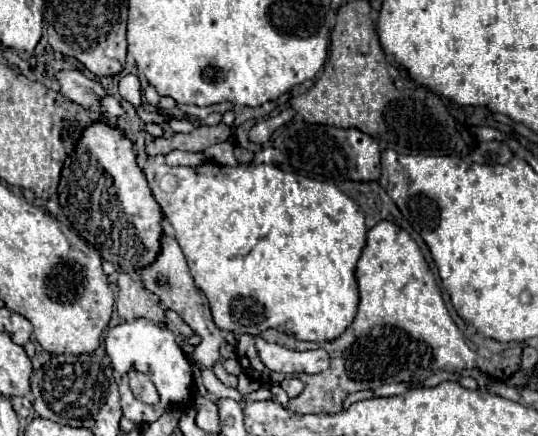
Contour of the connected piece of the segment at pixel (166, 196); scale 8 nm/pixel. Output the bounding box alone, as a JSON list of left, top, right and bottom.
[144,155,366,343]

